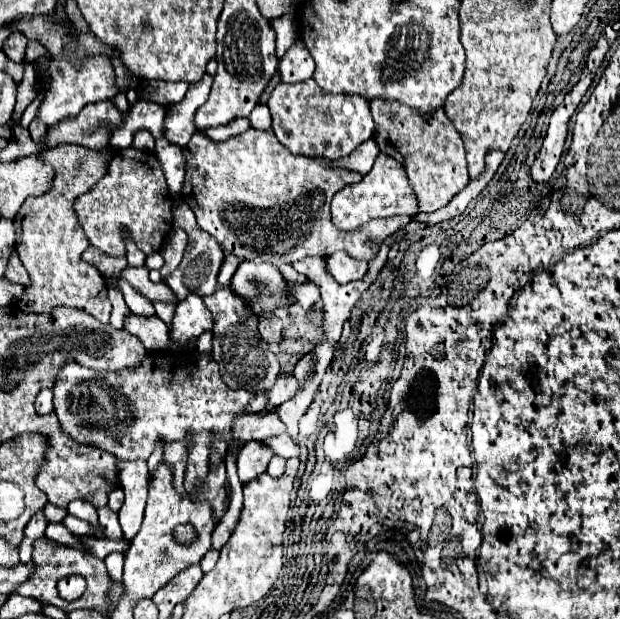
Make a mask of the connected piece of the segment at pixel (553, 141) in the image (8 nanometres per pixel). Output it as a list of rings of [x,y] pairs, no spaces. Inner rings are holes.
[[[587,60],[587,66],[581,74],[581,80],[573,86],[573,90],[563,98],[561,106],[557,106],[557,110],[553,112],[545,142],[543,142],[535,162],[531,164],[531,178],[533,178],[535,184],[549,182],[551,174],[555,172],[555,168],[559,164],[559,158],[563,154],[569,120],[571,120],[573,112],[577,110],[577,106],[581,104],[585,92],[589,90],[589,86],[593,82],[593,76],[595,76],[599,66],[601,66],[601,60]]]

